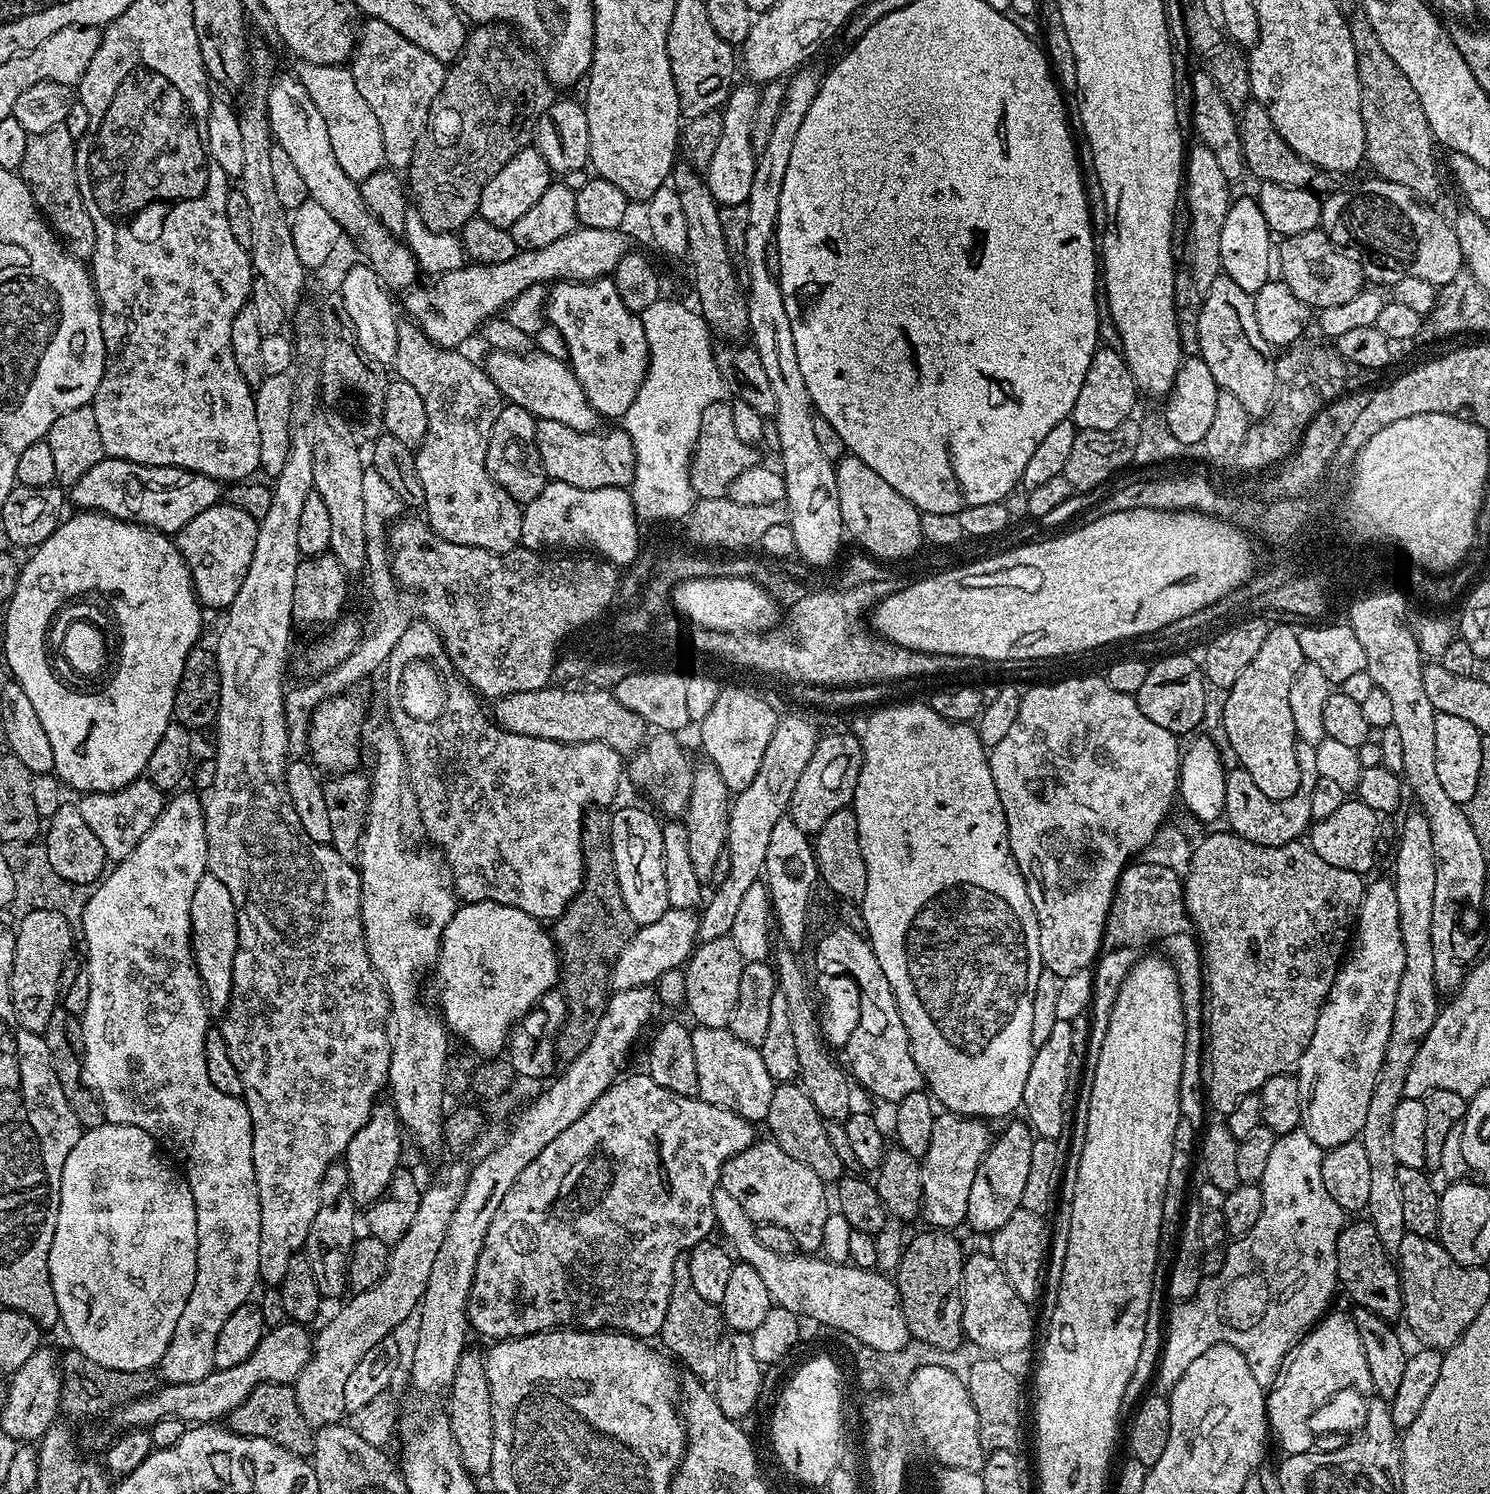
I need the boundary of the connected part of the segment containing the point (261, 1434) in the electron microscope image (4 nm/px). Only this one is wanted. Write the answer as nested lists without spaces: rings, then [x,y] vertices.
[[[259,1384],[229,1416],[226,1417],[229,1432],[250,1438],[266,1438],[282,1446],[290,1454],[301,1458],[311,1457],[314,1429],[302,1418],[298,1410],[298,1398],[292,1384]]]

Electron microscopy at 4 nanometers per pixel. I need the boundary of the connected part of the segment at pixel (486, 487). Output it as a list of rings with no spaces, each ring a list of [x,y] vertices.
[[[414,322],[407,323],[398,323],[398,350],[396,351],[394,369],[396,368],[395,375],[401,380],[410,382],[410,386],[414,386],[414,390],[418,390],[418,394],[422,394],[422,402],[426,402],[426,434],[424,435],[424,440],[420,443],[420,447],[415,449],[415,453],[418,478],[422,478],[422,486],[424,487],[423,511],[428,512],[428,516],[426,515],[427,523],[431,524],[432,531],[438,533],[440,538],[446,542],[454,542],[471,548],[481,548],[487,552],[511,552],[513,548],[520,544],[524,514],[521,505],[517,504],[514,498],[510,498],[510,494],[506,494],[506,490],[499,488],[486,470],[486,446],[490,446],[490,430],[494,430],[494,421],[498,419],[498,414],[506,401],[500,395],[498,386],[494,386],[494,382],[488,377],[487,371],[481,365],[479,368],[474,361],[467,360],[462,354],[463,351],[455,348],[438,347],[437,344],[432,343],[431,338],[418,325]]]

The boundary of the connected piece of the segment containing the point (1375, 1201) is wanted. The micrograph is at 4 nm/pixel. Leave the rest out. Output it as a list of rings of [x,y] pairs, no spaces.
[[[1413,810],[1404,820],[1404,825],[1400,828],[1400,841],[1396,844],[1396,876],[1391,877],[1394,886],[1394,894],[1398,898],[1398,920],[1400,933],[1402,934],[1402,950],[1406,954],[1406,966],[1402,966],[1402,978],[1398,982],[1398,994],[1394,1002],[1394,1022],[1390,1026],[1390,1038],[1386,1042],[1386,1054],[1382,1058],[1382,1070],[1376,1079],[1374,1090],[1370,1094],[1370,1106],[1366,1109],[1366,1126],[1362,1126],[1358,1139],[1366,1146],[1366,1158],[1370,1162],[1370,1202],[1366,1209],[1367,1219],[1372,1221],[1374,1230],[1378,1230],[1378,1238],[1382,1238],[1382,1246],[1390,1254],[1395,1254],[1402,1246],[1402,1238],[1406,1231],[1406,1225],[1402,1222],[1402,1197],[1398,1194],[1398,1170],[1401,1168],[1398,1161],[1394,1158],[1394,1112],[1398,1110],[1400,1101],[1405,1099],[1404,1087],[1406,1086],[1406,1070],[1410,1070],[1410,1062],[1414,1062],[1414,1054],[1418,1054],[1418,1046],[1424,1041],[1425,1034],[1430,1030],[1430,1026],[1434,1026],[1436,1016],[1442,1007],[1441,993],[1436,990],[1434,982],[1434,946],[1430,942],[1430,921],[1434,915],[1434,874],[1436,873],[1436,859],[1434,858],[1434,838],[1430,838],[1430,822],[1419,810]]]

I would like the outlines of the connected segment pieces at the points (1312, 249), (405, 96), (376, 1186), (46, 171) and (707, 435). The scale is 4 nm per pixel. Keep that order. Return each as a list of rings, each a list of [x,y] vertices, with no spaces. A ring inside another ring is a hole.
[[[1312,228],[1302,234],[1283,237],[1278,248],[1278,272],[1284,284],[1307,304],[1309,309],[1319,310],[1330,306],[1342,306],[1364,291],[1364,268],[1355,255],[1336,247],[1331,238],[1320,228]],[[1281,272],[1281,273],[1280,273]]]
[[[368,18],[359,29],[350,67],[358,94],[366,98],[370,110],[374,110],[374,118],[378,118],[378,126],[382,126],[382,146],[387,167],[406,170],[424,132],[430,106],[434,98],[438,98],[438,90],[442,90],[445,61],[426,54],[426,50],[414,46],[414,42],[402,38],[394,26]]]
[[[388,1102],[377,1103],[372,1110],[372,1117],[350,1138],[350,1146],[344,1151],[342,1163],[348,1171],[348,1189],[360,1206],[371,1206],[387,1192],[392,1176],[401,1167],[400,1136],[402,1125]]]
[[[64,127],[34,132],[26,142],[26,158],[22,158],[19,176],[28,183],[34,202],[40,207],[51,229],[61,237],[69,252],[77,258],[91,257],[96,235],[94,218],[86,210],[76,181],[77,140],[70,138],[70,130]]]
[[[719,400],[702,413],[702,426],[698,430],[696,450],[692,454],[690,465],[690,482],[697,497],[701,500],[713,500],[727,496],[728,487],[742,474],[742,470],[752,468],[758,462],[757,449],[751,444],[742,442],[734,430],[731,403]]]

